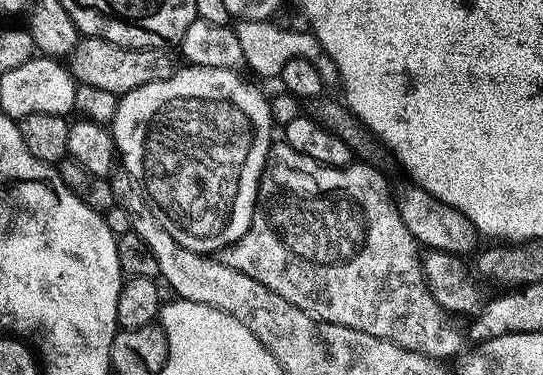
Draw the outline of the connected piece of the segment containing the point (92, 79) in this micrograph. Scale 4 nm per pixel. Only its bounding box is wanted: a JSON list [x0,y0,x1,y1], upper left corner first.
[71,36,175,96]

